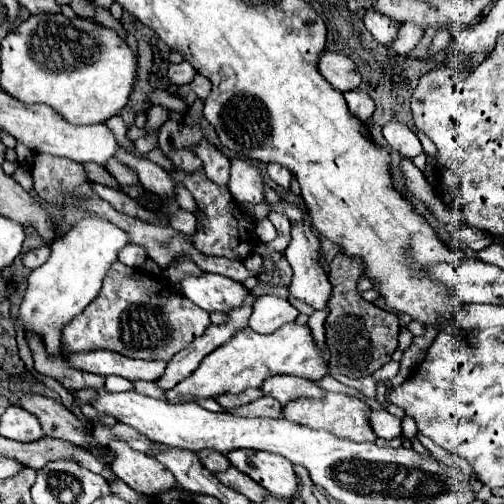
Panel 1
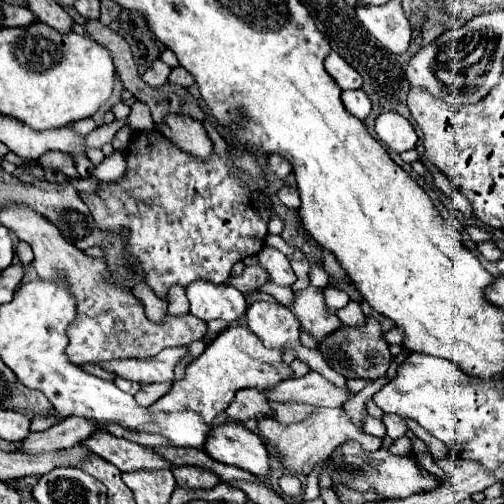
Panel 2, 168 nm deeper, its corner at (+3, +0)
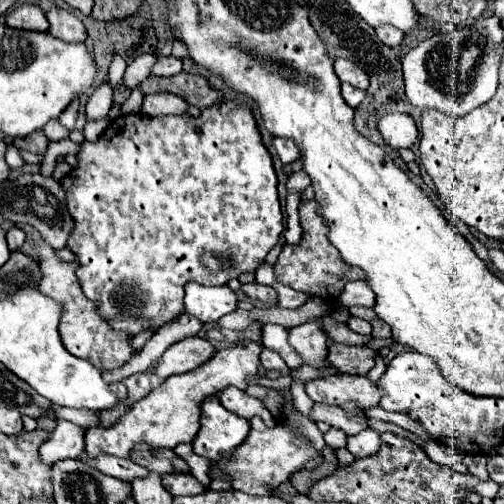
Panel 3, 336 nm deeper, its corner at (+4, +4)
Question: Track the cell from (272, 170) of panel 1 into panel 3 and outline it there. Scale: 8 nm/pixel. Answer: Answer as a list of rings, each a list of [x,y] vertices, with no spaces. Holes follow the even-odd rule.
[[[274,138],[274,148],[276,148],[276,152],[278,152],[278,156],[280,156],[280,160],[282,160],[282,164],[290,164],[290,162],[294,162],[294,160],[298,160],[298,148],[296,148],[296,144],[292,142],[292,140],[286,140],[286,138]]]

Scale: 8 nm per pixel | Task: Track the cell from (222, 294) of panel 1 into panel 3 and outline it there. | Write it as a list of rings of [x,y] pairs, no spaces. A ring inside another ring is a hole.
[[[198,282],[186,284],[188,312],[202,322],[218,322],[220,316],[238,310],[238,296],[228,286],[202,286]]]

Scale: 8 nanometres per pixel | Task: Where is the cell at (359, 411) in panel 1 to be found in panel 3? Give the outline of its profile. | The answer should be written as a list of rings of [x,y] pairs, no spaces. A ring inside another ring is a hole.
[[[258,416],[252,418],[250,424],[252,424],[250,436],[246,438],[246,444],[242,444],[242,448],[238,448],[238,456],[230,456],[230,460],[218,462],[218,466],[222,470],[230,472],[230,484],[234,486],[234,490],[248,492],[252,496],[264,496],[264,494],[268,494],[266,486],[278,488],[296,470],[300,470],[306,462],[314,460],[320,454],[312,442],[296,444],[294,440],[298,440],[300,436],[286,424],[278,422],[274,428],[268,428]],[[232,466],[250,466],[250,470],[248,468],[232,468]],[[252,466],[254,466],[254,470],[252,470]]]

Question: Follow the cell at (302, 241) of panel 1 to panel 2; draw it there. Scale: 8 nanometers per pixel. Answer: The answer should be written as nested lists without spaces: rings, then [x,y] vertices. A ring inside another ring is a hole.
[[[309,286],[295,296],[291,312],[295,312],[295,316],[301,320],[301,330],[309,332],[317,344],[341,326],[341,320],[327,310],[323,302],[323,290],[315,286]]]

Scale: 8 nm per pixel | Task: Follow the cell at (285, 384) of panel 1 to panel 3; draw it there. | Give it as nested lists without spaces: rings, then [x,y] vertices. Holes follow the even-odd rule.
[[[336,374],[328,378],[310,380],[306,384],[306,394],[314,402],[326,404],[344,404],[354,400],[360,408],[376,406],[380,400],[378,384],[366,380],[366,376],[350,376],[350,374]]]

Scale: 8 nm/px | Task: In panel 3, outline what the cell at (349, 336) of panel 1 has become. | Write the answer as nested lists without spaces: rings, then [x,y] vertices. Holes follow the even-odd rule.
[[[330,342],[328,364],[344,374],[368,374],[376,366],[378,352],[368,346],[346,346],[340,342]]]

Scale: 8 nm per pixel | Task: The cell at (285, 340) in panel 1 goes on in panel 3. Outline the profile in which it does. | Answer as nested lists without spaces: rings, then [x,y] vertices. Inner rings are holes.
[[[244,338],[218,350],[198,368],[166,378],[162,386],[152,390],[146,398],[138,400],[134,408],[130,408],[130,412],[122,420],[118,420],[118,424],[114,424],[114,428],[90,428],[90,432],[86,432],[88,456],[98,456],[100,452],[106,452],[126,458],[138,442],[146,442],[152,448],[174,448],[182,442],[192,442],[200,430],[202,402],[210,396],[220,394],[228,386],[238,386],[246,390],[250,386],[246,378],[258,374],[260,352],[262,346],[258,342]]]

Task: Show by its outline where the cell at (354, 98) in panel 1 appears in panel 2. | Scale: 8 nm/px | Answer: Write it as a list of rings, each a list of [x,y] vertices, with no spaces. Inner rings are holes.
[[[345,90],[341,98],[343,98],[345,108],[353,116],[357,116],[359,120],[365,120],[369,116],[369,112],[371,112],[371,100],[367,98],[367,94],[363,90]]]

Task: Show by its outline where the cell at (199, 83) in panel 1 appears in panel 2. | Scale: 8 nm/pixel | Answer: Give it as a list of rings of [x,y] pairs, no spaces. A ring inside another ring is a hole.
[[[177,66],[177,68],[173,68],[171,74],[169,74],[169,82],[171,82],[171,84],[181,84],[181,86],[189,88],[195,80],[193,80],[193,76],[191,76],[183,66]]]

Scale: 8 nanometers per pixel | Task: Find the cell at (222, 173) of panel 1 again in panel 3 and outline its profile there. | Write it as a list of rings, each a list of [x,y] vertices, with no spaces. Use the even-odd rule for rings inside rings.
[[[174,94],[144,96],[142,114],[146,114],[146,116],[158,116],[158,114],[184,116],[184,114],[188,114],[188,104],[180,96],[174,96]]]

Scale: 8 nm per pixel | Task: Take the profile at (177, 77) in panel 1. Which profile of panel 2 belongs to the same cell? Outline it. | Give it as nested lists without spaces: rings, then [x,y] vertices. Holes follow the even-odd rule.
[[[155,60],[155,62],[151,64],[151,68],[147,68],[141,78],[143,78],[143,82],[147,82],[149,86],[157,88],[157,86],[163,86],[163,84],[167,82],[169,72],[171,72],[171,68],[169,68],[163,60]]]

